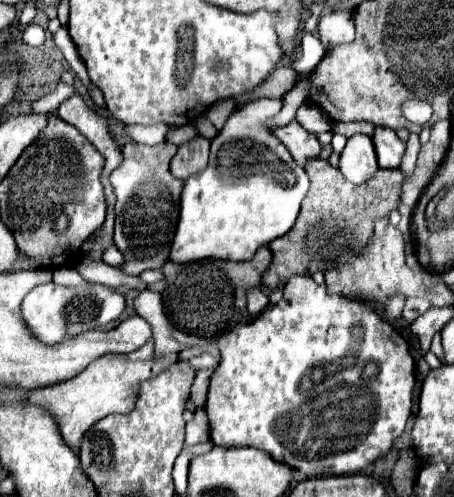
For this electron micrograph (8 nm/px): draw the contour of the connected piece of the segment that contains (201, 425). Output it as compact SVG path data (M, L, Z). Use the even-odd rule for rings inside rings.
M196 410L194 420L186 428L186 444L196 444L208 440L208 418L204 410Z

